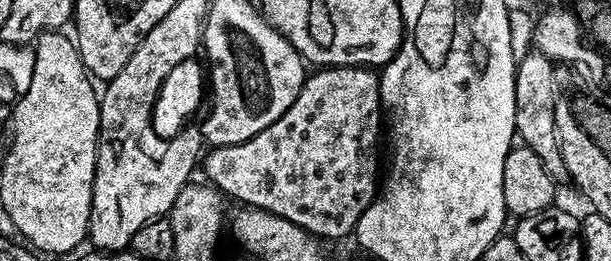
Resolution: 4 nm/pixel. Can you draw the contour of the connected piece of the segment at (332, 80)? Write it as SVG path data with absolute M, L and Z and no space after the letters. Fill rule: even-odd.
M325 66L314 72L317 72L314 76L306 75L295 102L267 130L247 142L210 147L204 153L203 168L205 164L204 179L230 201L267 210L287 222L295 222L310 236L329 241L348 232L350 235L363 210L379 195L377 143L383 140L381 82L378 73L369 66Z

